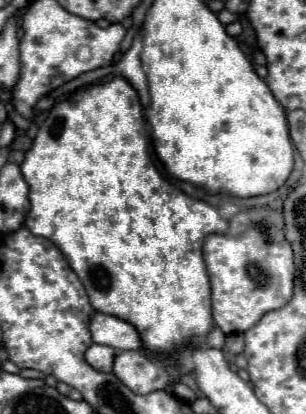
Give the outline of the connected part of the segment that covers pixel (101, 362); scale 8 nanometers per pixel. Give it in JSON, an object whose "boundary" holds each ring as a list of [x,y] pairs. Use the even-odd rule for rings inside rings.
{"boundary":[[[93,343],[87,353],[85,353],[85,359],[91,367],[95,367],[97,371],[105,371],[105,373],[111,373],[113,371],[113,361],[115,361],[115,349],[113,347],[107,347],[107,345],[97,345]]]}

